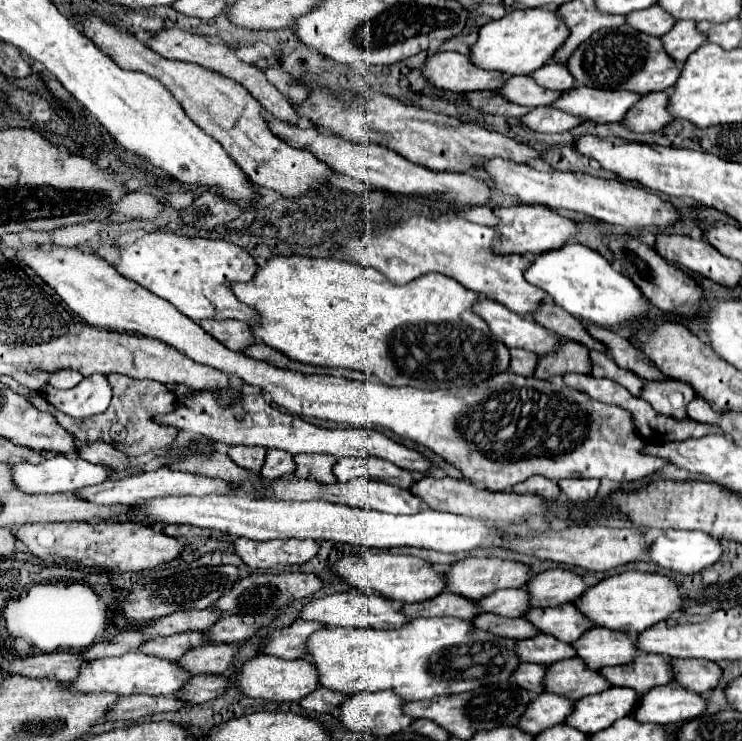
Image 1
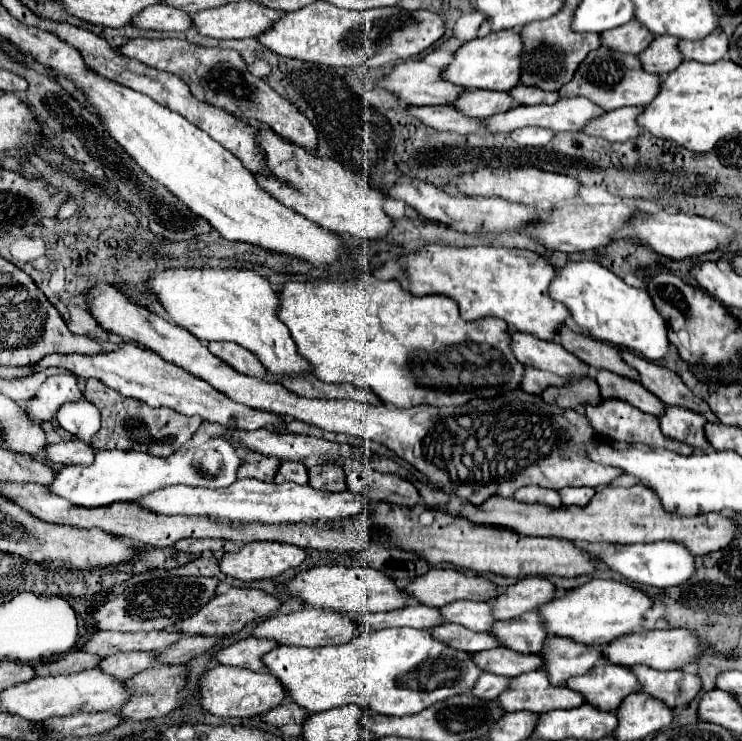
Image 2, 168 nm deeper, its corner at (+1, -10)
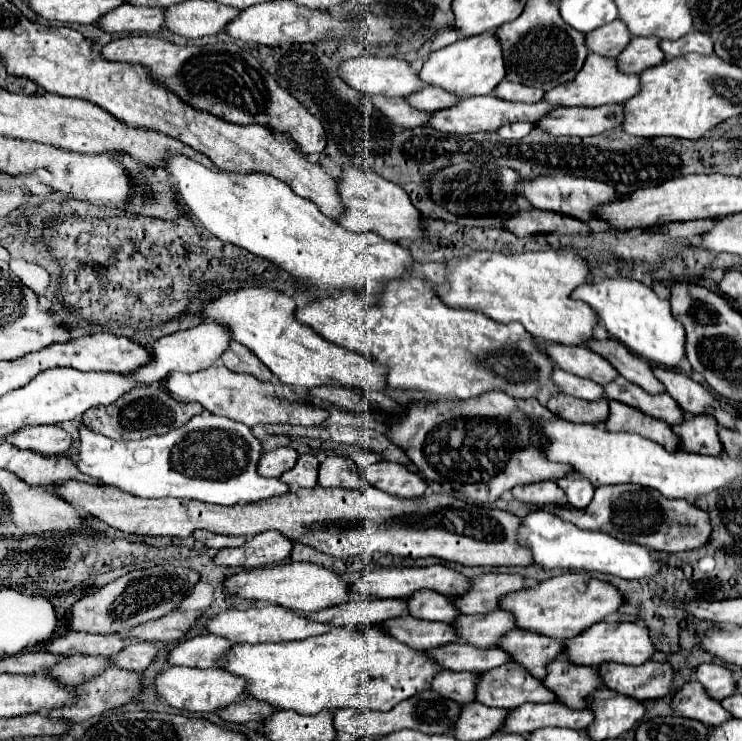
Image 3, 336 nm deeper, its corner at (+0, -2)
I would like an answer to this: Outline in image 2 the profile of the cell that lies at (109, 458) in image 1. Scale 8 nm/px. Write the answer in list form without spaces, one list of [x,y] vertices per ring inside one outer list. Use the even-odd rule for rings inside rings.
[[[70,440],[70,442],[58,442],[58,444],[48,444],[44,450],[46,458],[58,464],[82,464],[90,466],[94,462],[94,450],[90,444],[82,440]]]

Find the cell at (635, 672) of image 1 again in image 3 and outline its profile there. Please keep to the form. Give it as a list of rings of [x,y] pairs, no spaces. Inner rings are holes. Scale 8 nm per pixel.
[[[555,658],[547,666],[547,678],[541,680],[543,686],[555,690],[555,702],[571,706],[571,710],[587,708],[585,698],[601,686],[601,678],[591,666],[577,666],[565,658]]]

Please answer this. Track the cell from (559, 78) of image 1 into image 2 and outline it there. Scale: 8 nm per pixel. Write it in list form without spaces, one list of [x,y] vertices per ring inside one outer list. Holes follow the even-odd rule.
[[[518,84],[516,88],[510,90],[510,96],[518,104],[554,104],[560,100],[558,92],[548,92],[548,90],[538,90],[534,86],[522,86]]]

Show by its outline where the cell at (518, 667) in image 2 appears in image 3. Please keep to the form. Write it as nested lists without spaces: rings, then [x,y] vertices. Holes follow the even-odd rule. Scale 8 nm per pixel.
[[[461,640],[431,648],[429,654],[435,654],[435,662],[443,662],[445,670],[471,670],[473,674],[481,674],[509,662],[507,652],[501,648],[475,648]]]

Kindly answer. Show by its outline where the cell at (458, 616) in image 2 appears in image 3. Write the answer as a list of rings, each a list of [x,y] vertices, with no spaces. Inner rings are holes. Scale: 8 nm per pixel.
[[[417,590],[415,594],[411,594],[411,598],[407,600],[407,610],[409,616],[415,618],[427,618],[433,622],[453,622],[459,612],[457,608],[451,604],[451,598],[437,594],[433,590]]]

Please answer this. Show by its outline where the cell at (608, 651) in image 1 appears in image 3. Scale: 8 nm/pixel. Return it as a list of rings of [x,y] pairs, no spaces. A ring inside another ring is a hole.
[[[515,628],[511,634],[507,634],[507,638],[503,638],[503,642],[499,642],[499,648],[507,650],[513,662],[519,662],[519,666],[529,670],[531,676],[541,680],[545,678],[547,662],[561,654],[563,642]]]

